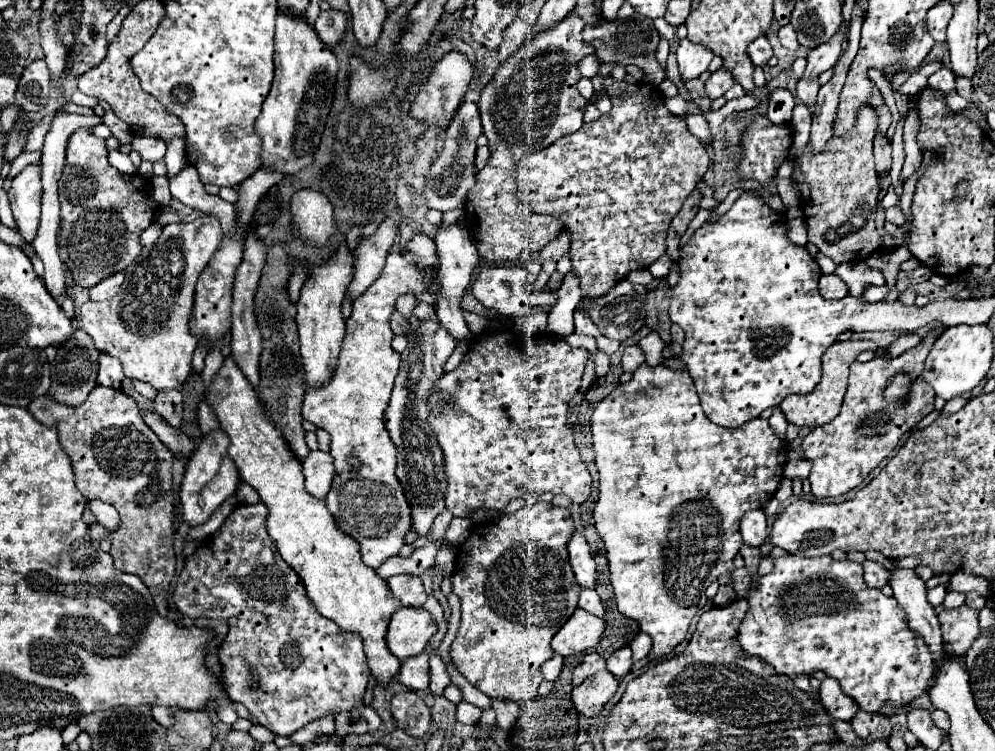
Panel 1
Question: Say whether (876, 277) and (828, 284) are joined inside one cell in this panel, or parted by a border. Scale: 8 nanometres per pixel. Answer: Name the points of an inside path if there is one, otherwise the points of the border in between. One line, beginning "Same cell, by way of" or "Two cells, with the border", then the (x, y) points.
Two cells, with the border (834, 274), (841, 277), (841, 279), (843, 279), (843, 281), (845, 281), (845, 283), (847, 284), (848, 296)

